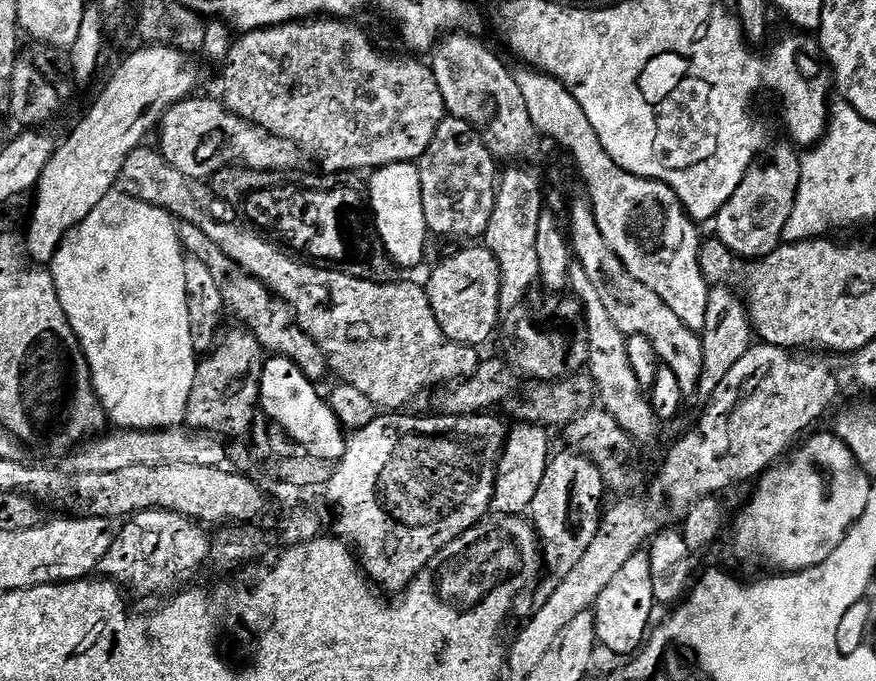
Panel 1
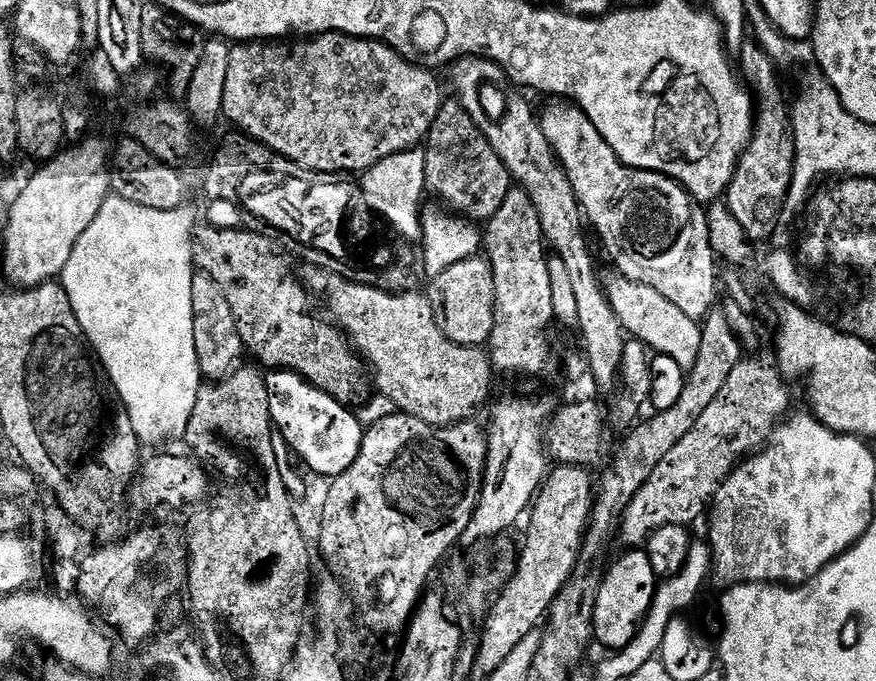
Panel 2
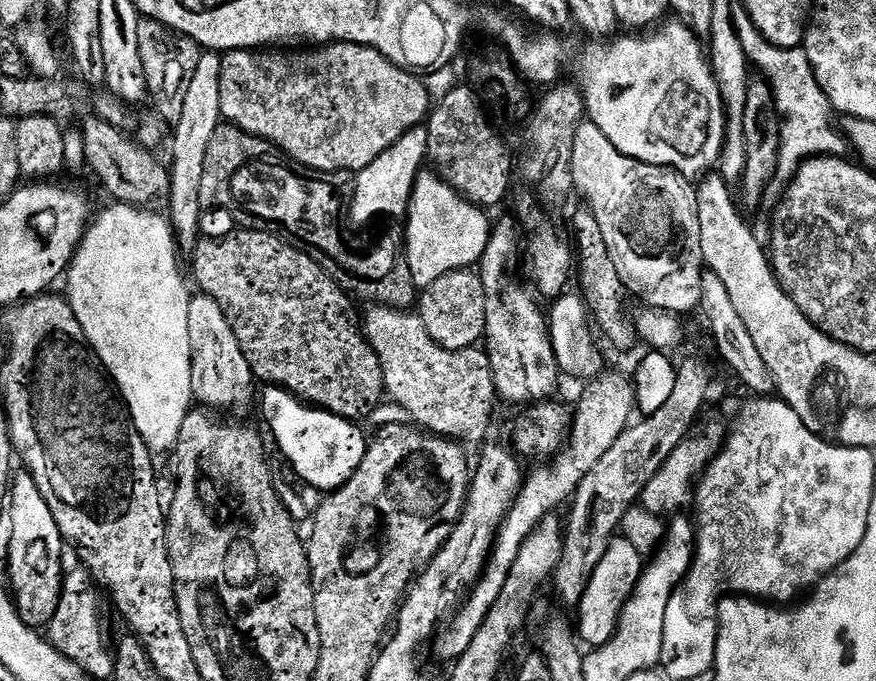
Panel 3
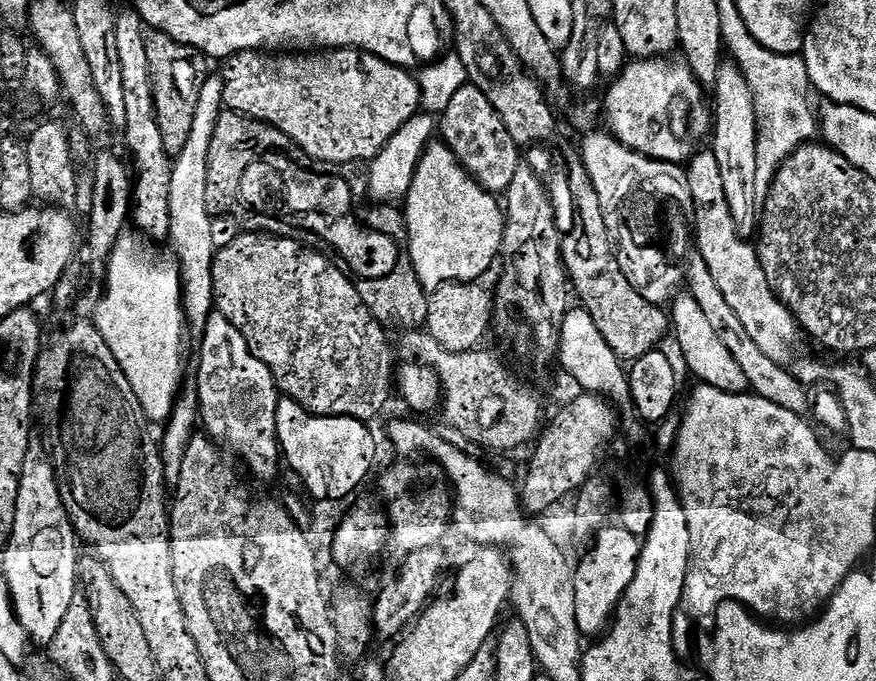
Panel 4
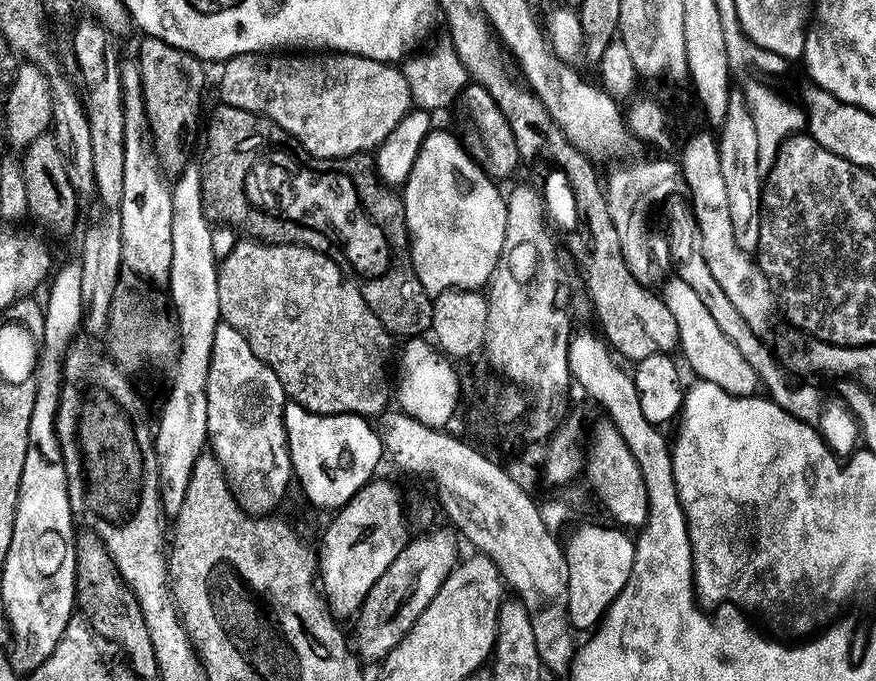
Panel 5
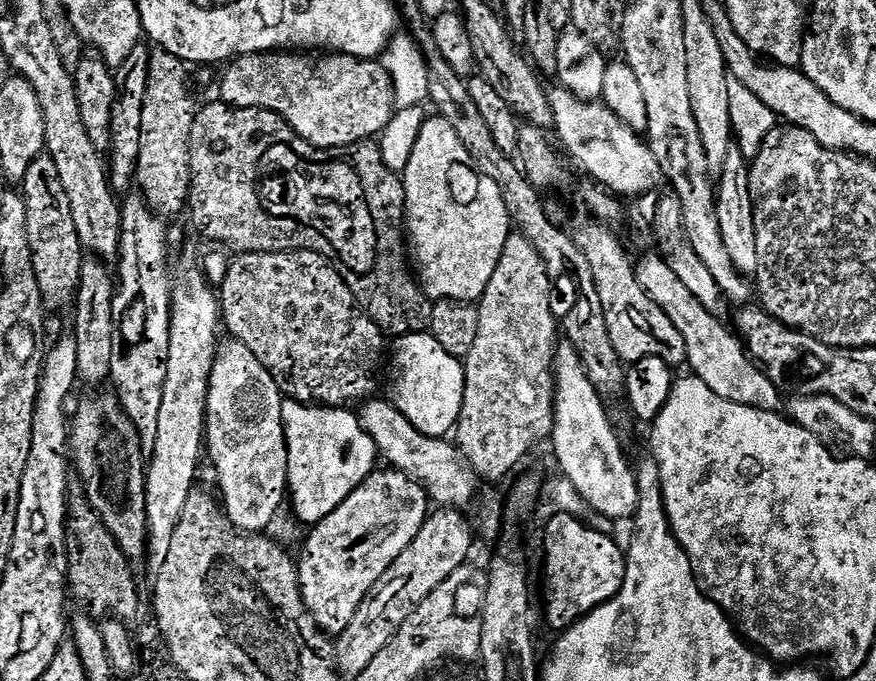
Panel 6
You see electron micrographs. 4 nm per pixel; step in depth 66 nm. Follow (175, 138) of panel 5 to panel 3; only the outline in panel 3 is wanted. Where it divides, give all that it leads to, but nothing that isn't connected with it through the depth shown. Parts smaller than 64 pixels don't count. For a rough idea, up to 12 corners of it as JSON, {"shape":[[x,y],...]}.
{"shape":[[141,19],[138,48],[151,103],[176,126],[202,49]]}

